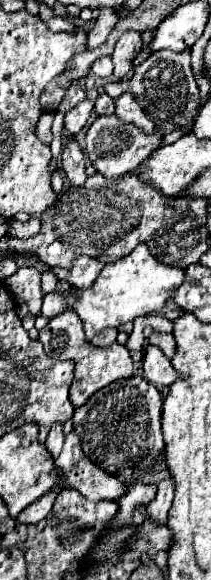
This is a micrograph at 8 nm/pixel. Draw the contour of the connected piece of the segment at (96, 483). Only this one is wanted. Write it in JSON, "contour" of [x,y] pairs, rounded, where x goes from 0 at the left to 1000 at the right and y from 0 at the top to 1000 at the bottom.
{"contour":[[[351,745],[313,752],[303,772],[265,790],[265,803],[284,807],[322,841],[370,845],[436,862],[550,862],[607,845],[550,821],[502,817],[398,786],[379,759],[351,752]]]}

